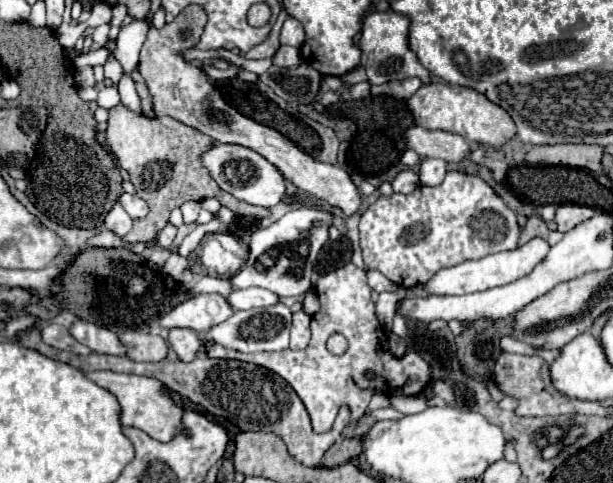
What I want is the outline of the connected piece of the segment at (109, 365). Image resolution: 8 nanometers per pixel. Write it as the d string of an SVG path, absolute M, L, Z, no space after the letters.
M73 354L73 358L75 360L67 364L83 372L111 370L111 372L127 372L127 374L155 378L163 382L167 388L181 394L183 398L189 398L191 402L203 406L207 412L229 420L241 430L273 432L287 444L289 454L293 454L293 458L297 458L297 462L305 466L319 466L323 454L339 438L335 436L335 430L329 430L325 434L315 434L305 406L301 398L295 394L295 390L289 386L289 382L285 382L279 374L261 368L257 364L247 364L239 360L215 360L209 356L197 356L193 362L181 362L169 358L159 362L133 362L127 356L103 356L103 354L91 354L91 356Z

